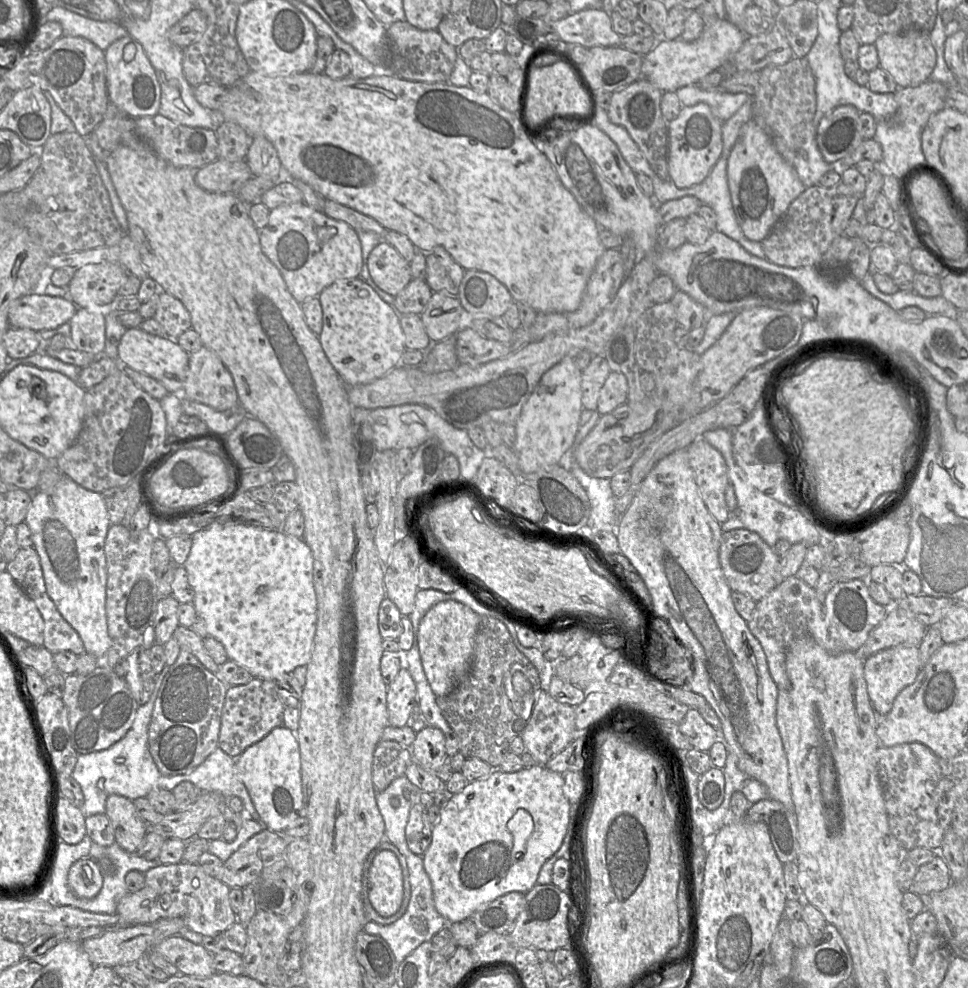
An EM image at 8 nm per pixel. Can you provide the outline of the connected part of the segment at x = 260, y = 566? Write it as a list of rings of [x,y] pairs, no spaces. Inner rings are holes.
[[[240,523],[212,524],[192,535],[192,547],[183,566],[194,589],[192,604],[198,617],[205,621],[209,636],[222,643],[229,660],[245,668],[253,678],[273,681],[310,662],[317,598],[313,554],[303,538],[286,535],[279,529]]]

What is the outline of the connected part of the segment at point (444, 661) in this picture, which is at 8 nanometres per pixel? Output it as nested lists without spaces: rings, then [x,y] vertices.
[[[457,601],[440,602],[422,618],[417,633],[419,652],[425,676],[437,698],[452,692],[467,673],[479,622],[477,613]]]

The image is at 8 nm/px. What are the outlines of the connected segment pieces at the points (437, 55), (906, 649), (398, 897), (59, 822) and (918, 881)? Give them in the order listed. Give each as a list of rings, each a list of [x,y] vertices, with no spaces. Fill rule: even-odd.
[[[397,21],[387,26],[389,62],[382,72],[399,78],[427,82],[448,83],[458,58],[457,48],[446,42],[436,30],[421,30],[405,21]]]
[[[900,645],[882,650],[864,660],[864,676],[868,694],[879,717],[885,717],[892,710],[898,694],[915,682],[923,668],[918,647],[916,645]]]
[[[382,850],[374,857],[368,872],[368,897],[382,917],[394,915],[403,901],[403,874],[396,854]]]
[[[58,789],[54,793],[52,817],[55,837],[61,841],[75,845],[86,836],[86,818],[82,810],[71,804]]]
[[[939,853],[931,861],[918,867],[911,891],[919,896],[939,892],[948,888],[952,878],[948,865]]]

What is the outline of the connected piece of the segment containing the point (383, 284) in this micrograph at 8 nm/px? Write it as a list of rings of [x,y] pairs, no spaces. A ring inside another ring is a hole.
[[[386,241],[370,253],[368,269],[375,284],[394,298],[412,281],[410,263]]]

